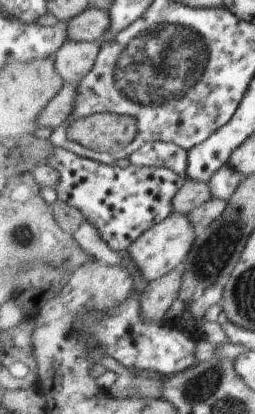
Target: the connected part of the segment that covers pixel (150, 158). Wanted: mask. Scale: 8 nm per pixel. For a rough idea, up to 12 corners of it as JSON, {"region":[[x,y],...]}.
{"region":[[153,141],[129,157],[140,167],[169,167],[187,176],[189,152]]}

